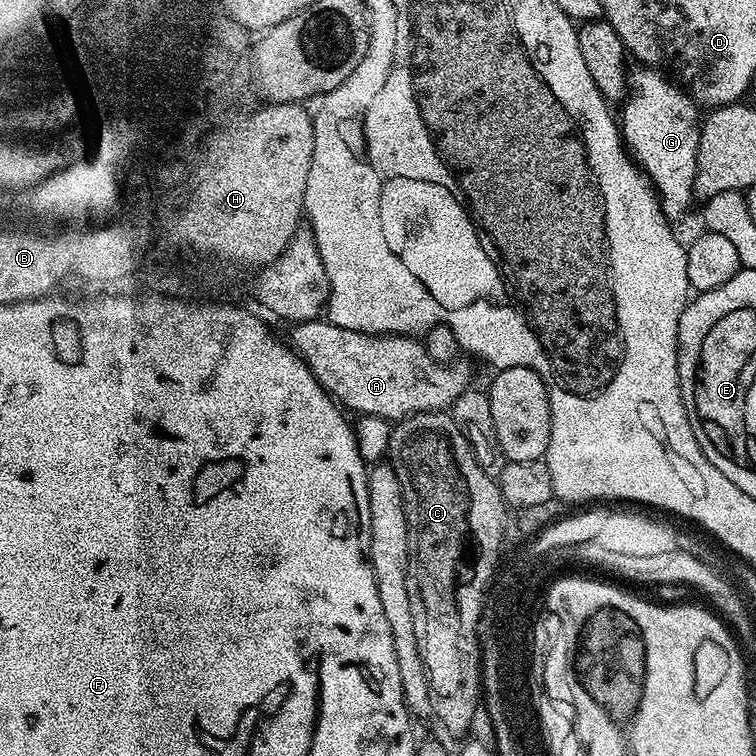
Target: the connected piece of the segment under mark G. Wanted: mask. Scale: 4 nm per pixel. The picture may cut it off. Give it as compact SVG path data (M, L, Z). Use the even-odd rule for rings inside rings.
M640 66L637 69L637 72L633 76L631 73L630 76L631 83L632 80L636 83L636 89L632 93L631 91L627 93L628 101L626 101L627 96L623 101L624 109L618 112L618 128L622 133L625 149L638 165L639 171L650 181L658 197L659 211L672 221L686 215L688 207L692 204L692 192L694 193L696 188L696 156L700 146L702 112L687 91L673 83L663 71L655 70L650 66Z

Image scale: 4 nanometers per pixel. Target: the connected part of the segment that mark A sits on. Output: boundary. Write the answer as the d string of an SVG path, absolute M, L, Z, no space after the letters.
M326 318L301 320L291 328L292 351L304 361L329 396L345 409L357 408L360 414L395 422L414 412L448 410L469 387L466 369L434 362L423 343L410 336L381 338L346 330Z

